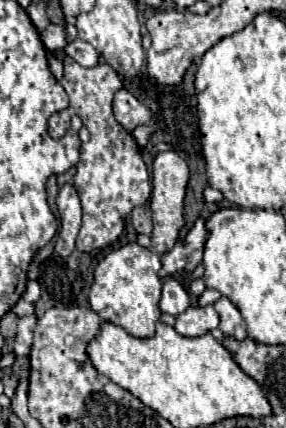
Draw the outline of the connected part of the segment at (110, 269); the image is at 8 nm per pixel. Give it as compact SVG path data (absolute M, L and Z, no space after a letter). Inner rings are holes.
M137 242L125 244L113 252L109 252L103 262L95 268L95 280L91 286L89 302L91 308L101 316L101 320L117 324L127 330L127 334L135 338L149 338L155 332L155 324L159 322L161 310L161 280L157 270L161 268L159 256Z

